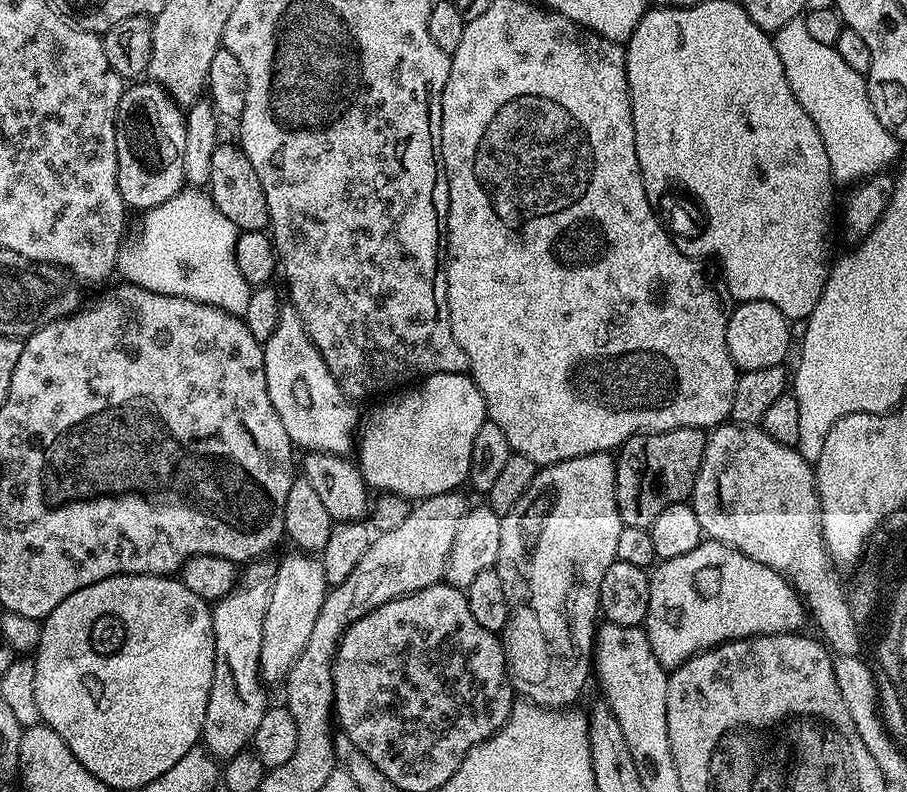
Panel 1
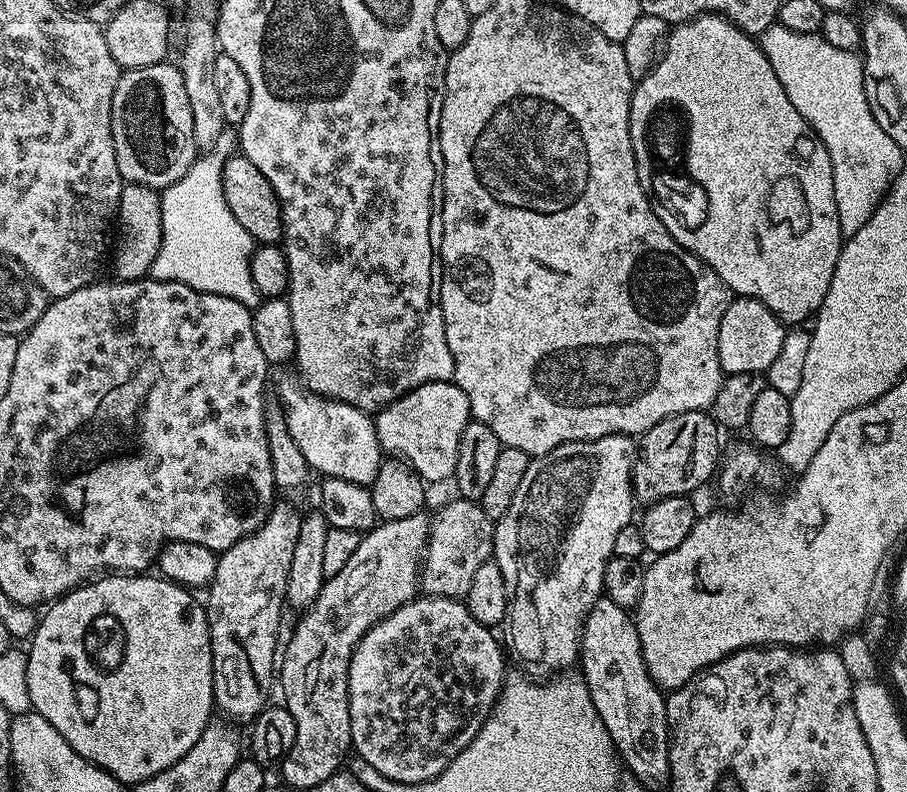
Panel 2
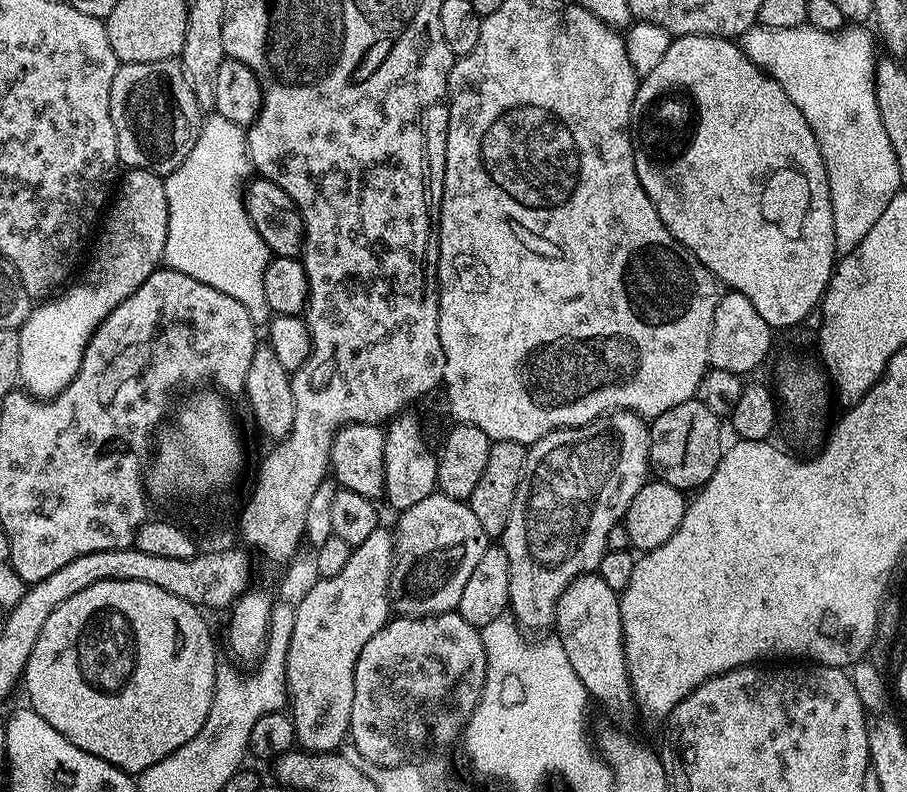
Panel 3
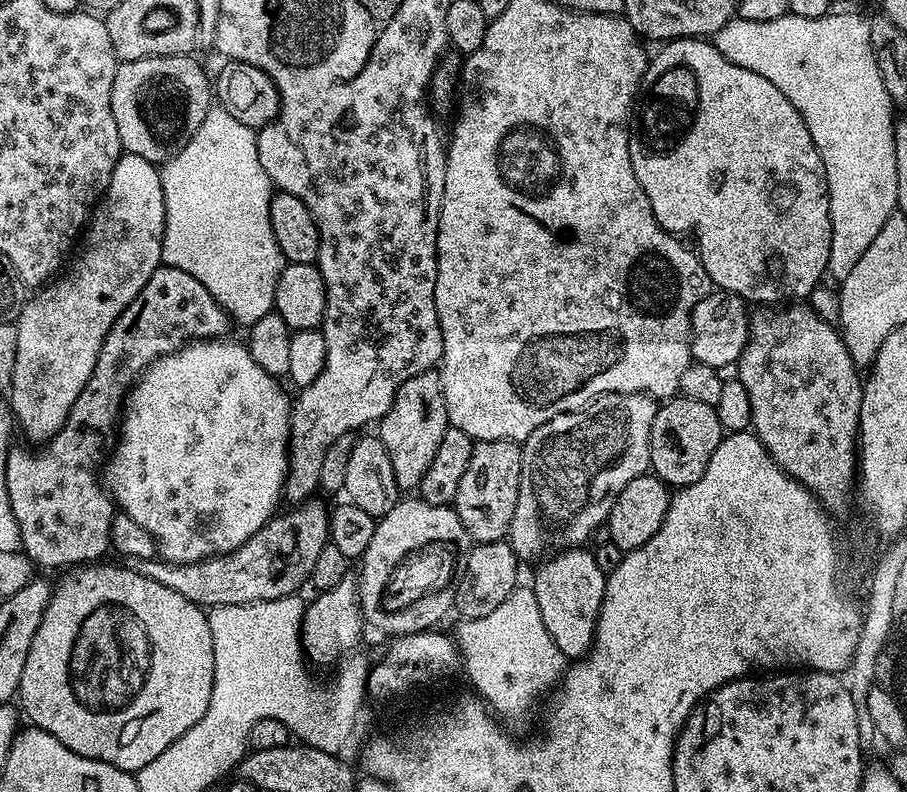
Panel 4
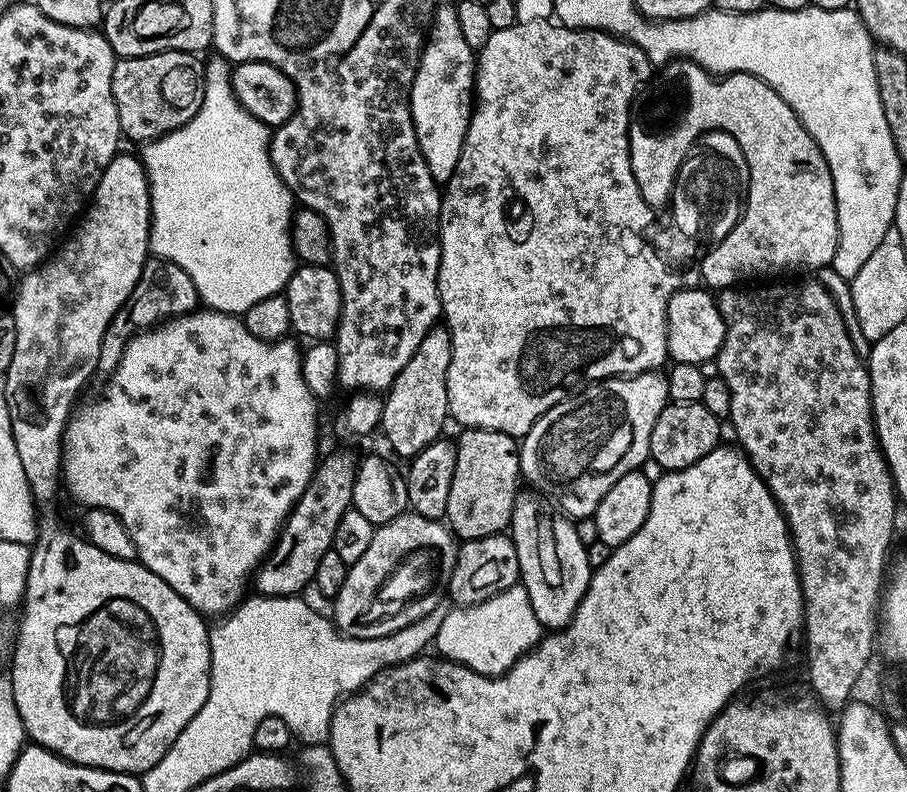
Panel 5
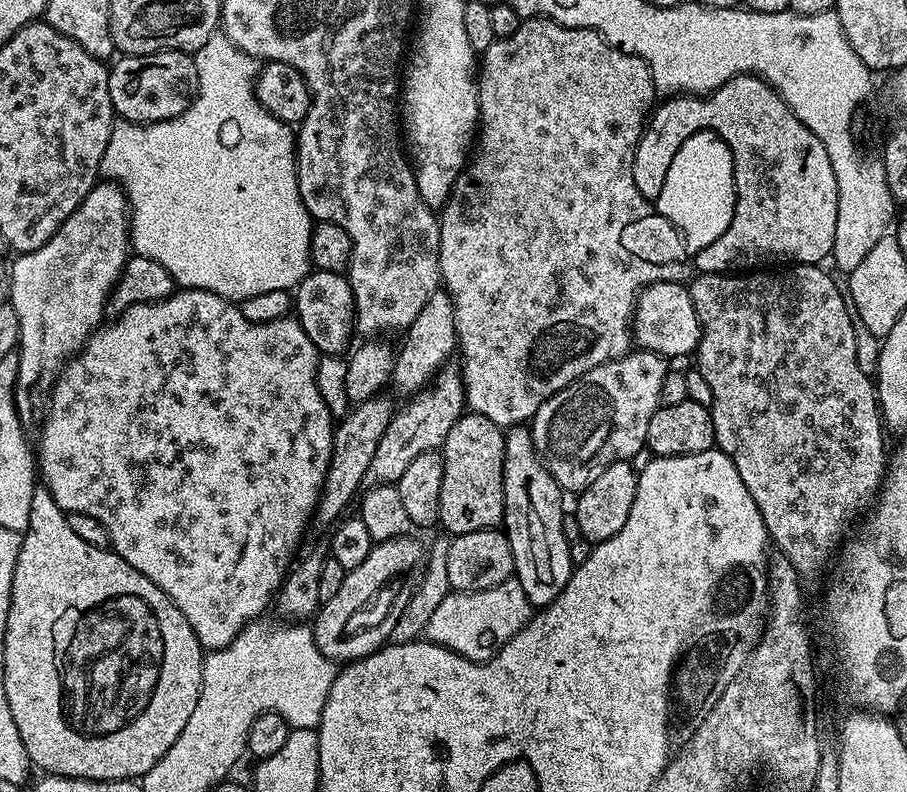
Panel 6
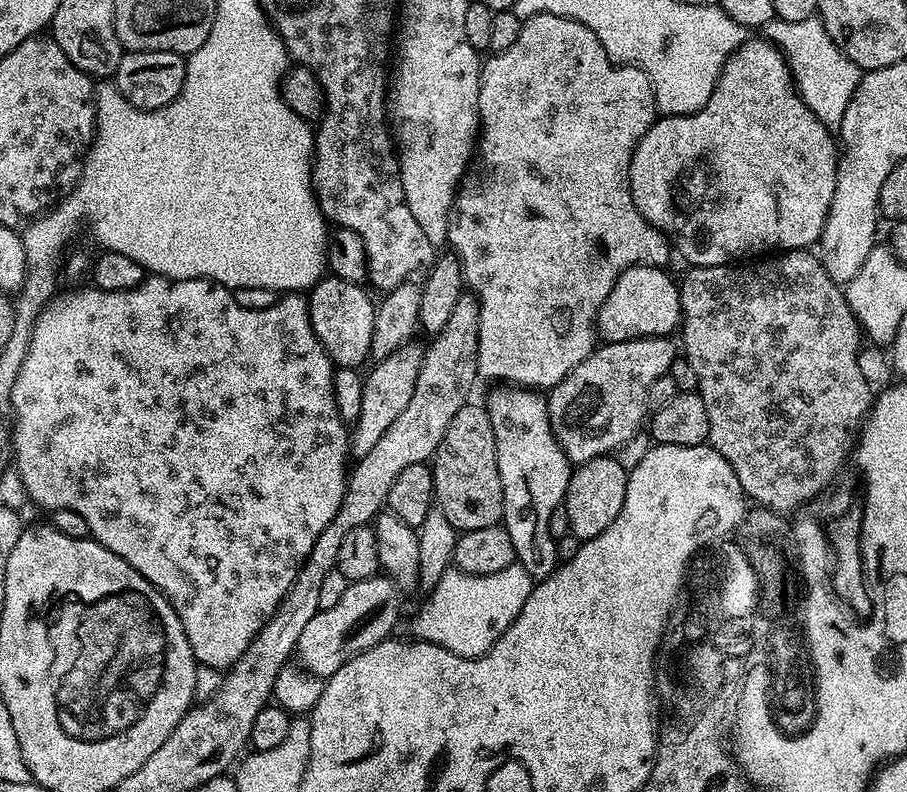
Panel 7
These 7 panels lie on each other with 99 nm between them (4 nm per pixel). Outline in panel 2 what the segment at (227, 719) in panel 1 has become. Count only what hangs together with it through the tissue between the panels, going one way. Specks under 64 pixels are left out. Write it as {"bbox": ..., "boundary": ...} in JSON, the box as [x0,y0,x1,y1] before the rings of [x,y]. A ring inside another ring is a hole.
{"bbox":[206,502,301,721],"boundary":[[[283,502],[273,504],[272,513],[261,528],[230,546],[230,550],[219,553],[216,573],[206,589],[212,647],[212,698],[215,707],[229,716],[229,721],[251,721],[269,703],[268,687],[271,684],[273,687],[274,669],[278,664],[276,639],[280,636],[280,614],[286,610],[284,591],[290,576],[290,558],[294,558],[294,546],[298,543],[301,519],[301,513],[296,513],[290,505]]]}

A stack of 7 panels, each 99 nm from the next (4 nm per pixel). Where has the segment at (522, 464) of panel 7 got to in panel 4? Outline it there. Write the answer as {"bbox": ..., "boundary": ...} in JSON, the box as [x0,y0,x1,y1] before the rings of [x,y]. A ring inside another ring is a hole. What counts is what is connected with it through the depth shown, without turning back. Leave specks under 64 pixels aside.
{"bbox":[530,546,606,658],"boundary":[[[584,546],[557,551],[544,562],[530,581],[534,598],[538,598],[538,610],[542,610],[542,622],[546,622],[550,638],[554,638],[565,658],[579,658],[592,647],[606,574],[598,568],[593,553]]]}

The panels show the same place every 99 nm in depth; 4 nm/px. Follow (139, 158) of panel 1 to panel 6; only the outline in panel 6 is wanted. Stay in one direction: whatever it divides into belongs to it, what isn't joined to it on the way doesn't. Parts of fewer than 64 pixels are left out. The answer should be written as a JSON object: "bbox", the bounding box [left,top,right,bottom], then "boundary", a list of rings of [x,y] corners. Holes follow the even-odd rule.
{"bbox":[109,52,198,124],"boundary":[[[155,52],[149,56],[121,55],[109,71],[110,102],[119,119],[135,124],[157,124],[178,118],[192,105],[198,90],[198,70],[195,59],[186,52]]]}

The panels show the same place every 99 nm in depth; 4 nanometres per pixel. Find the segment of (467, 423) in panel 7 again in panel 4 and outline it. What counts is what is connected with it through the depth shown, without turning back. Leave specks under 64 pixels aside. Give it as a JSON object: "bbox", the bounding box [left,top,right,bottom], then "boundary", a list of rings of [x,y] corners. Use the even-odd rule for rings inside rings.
{"bbox":[454,440,521,544],"boundary":[[[481,440],[472,445],[470,462],[466,462],[466,474],[462,474],[462,482],[458,482],[454,507],[458,518],[462,518],[469,537],[476,544],[507,537],[514,510],[518,506],[521,451],[521,445],[515,440]]]}

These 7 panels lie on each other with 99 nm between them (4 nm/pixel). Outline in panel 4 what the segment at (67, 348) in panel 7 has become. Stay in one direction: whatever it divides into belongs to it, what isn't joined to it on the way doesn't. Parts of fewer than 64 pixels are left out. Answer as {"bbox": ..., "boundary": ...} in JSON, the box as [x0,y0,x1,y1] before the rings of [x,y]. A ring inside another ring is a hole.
{"bbox":[102,339,293,564],"boundary":[[[228,339],[189,340],[176,352],[159,356],[140,375],[128,392],[118,421],[116,449],[114,444],[102,464],[102,483],[108,489],[113,505],[123,515],[134,518],[134,522],[138,522],[138,526],[142,526],[142,530],[146,530],[146,534],[154,538],[157,553],[171,564],[193,564],[199,560],[209,560],[212,556],[225,556],[226,553],[246,543],[255,532],[262,530],[262,526],[277,515],[281,507],[279,504],[282,504],[284,479],[288,476],[293,401],[290,396],[288,400],[288,392],[280,385],[281,381],[254,362],[254,358],[243,343],[235,344]]]}

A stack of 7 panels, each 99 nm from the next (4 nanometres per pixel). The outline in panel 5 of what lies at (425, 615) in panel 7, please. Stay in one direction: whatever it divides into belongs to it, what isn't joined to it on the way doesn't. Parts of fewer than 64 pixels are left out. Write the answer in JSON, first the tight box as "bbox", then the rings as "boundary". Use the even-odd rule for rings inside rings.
{"bbox":[434,583,542,676],"boundary":[[[516,583],[502,594],[494,594],[494,598],[486,598],[481,604],[466,604],[448,608],[446,618],[442,618],[442,626],[438,626],[438,634],[434,641],[434,648],[445,660],[452,660],[456,664],[465,664],[483,676],[500,676],[514,666],[516,660],[536,647],[542,639],[542,629],[538,618],[534,618],[534,606],[530,606],[530,594],[526,594],[523,584]]]}

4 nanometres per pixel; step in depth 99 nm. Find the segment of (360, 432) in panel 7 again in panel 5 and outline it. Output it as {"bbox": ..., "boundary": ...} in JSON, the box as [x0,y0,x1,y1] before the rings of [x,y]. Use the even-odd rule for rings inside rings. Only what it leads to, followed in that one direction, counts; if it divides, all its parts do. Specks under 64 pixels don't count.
{"bbox":[254,450,358,596],"boundary":[[[340,450],[344,452],[332,452],[328,457],[321,459],[317,463],[314,474],[310,478],[310,482],[306,486],[306,490],[302,490],[302,498],[298,498],[298,502],[292,508],[292,513],[285,518],[283,526],[280,528],[280,535],[276,538],[276,543],[272,546],[272,551],[264,557],[263,564],[256,569],[254,573],[254,588],[261,596],[300,596],[303,593],[303,588],[313,583],[316,578],[316,571],[318,570],[318,562],[322,559],[322,554],[332,551],[332,543],[334,542],[334,529],[337,528],[339,520],[342,518],[342,514],[346,514],[349,508],[352,507],[352,495],[354,494],[354,478],[356,477],[356,465],[358,463],[357,457],[352,457],[348,450]]]}

